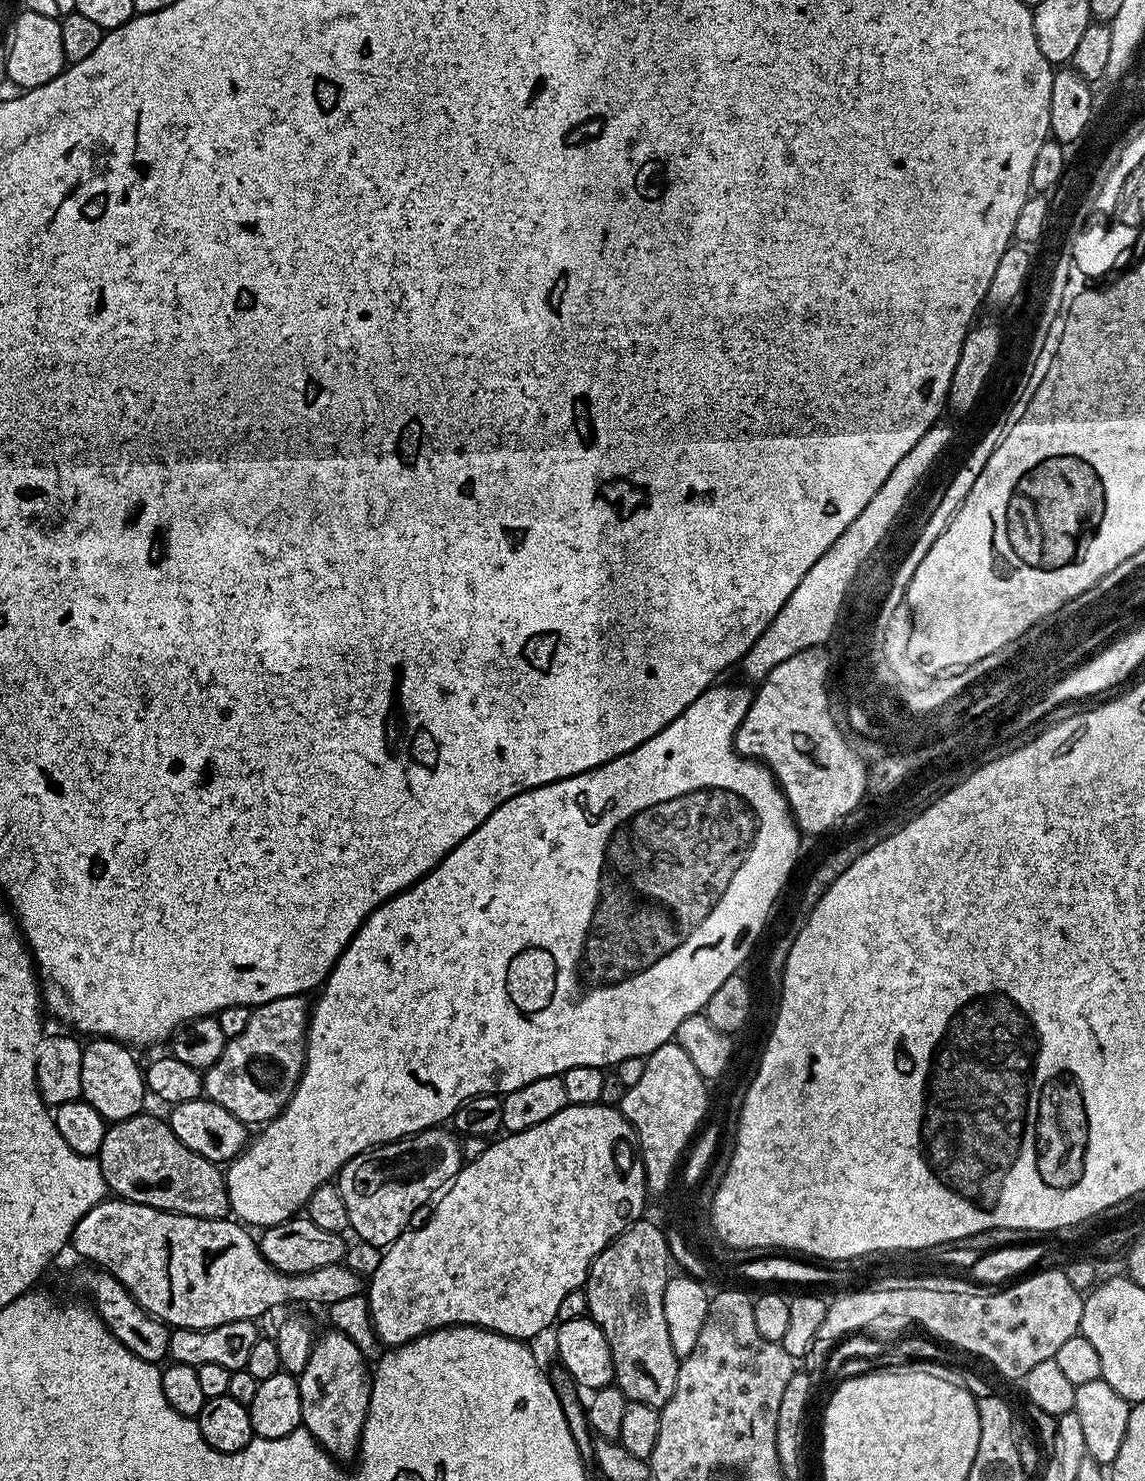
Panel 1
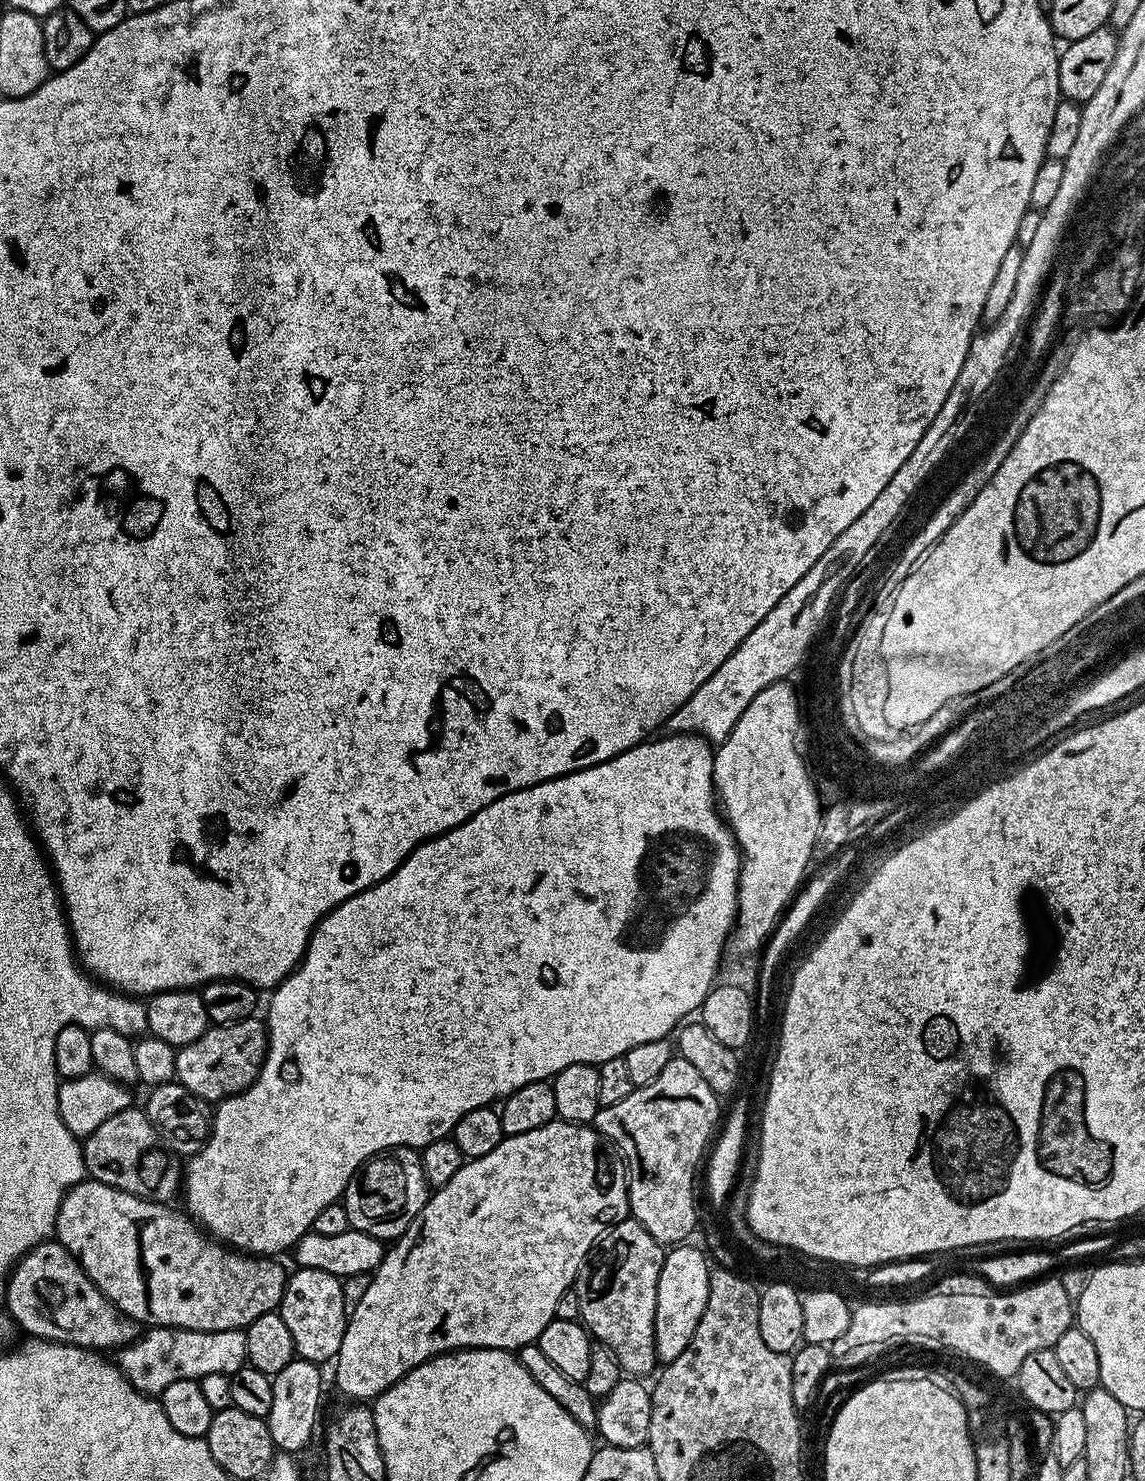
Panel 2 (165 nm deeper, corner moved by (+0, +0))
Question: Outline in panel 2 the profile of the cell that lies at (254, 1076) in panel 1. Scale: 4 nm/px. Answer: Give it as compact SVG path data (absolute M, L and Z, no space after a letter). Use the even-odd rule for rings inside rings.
M263 1019L209 1026L196 1042L176 1054L176 1080L202 1102L219 1102L247 1090L256 1080L268 1053L268 1029Z

